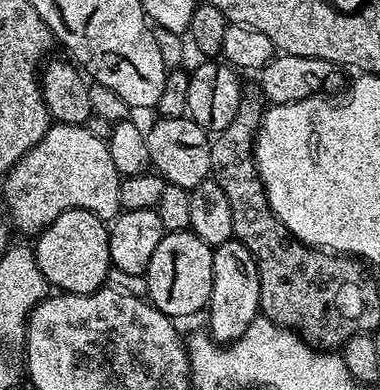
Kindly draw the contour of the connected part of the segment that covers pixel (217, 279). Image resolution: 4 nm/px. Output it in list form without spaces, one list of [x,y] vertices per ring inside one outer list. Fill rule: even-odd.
[[[234,240],[213,249],[213,292],[209,303],[210,337],[220,344],[231,344],[243,337],[245,328],[260,313],[261,280],[255,257],[245,244]]]

